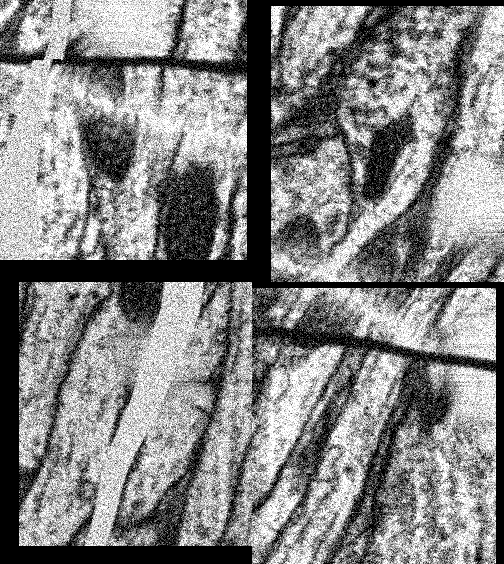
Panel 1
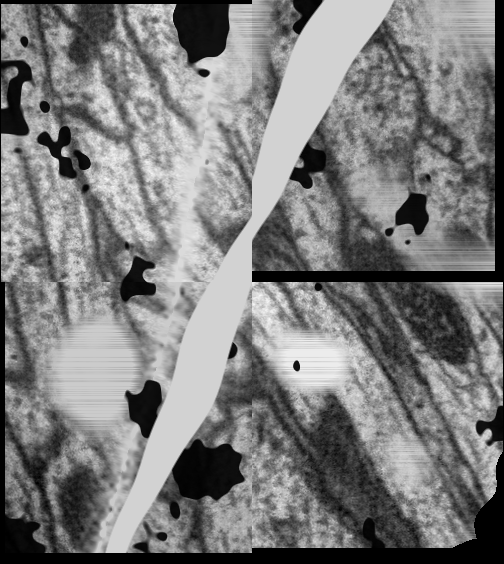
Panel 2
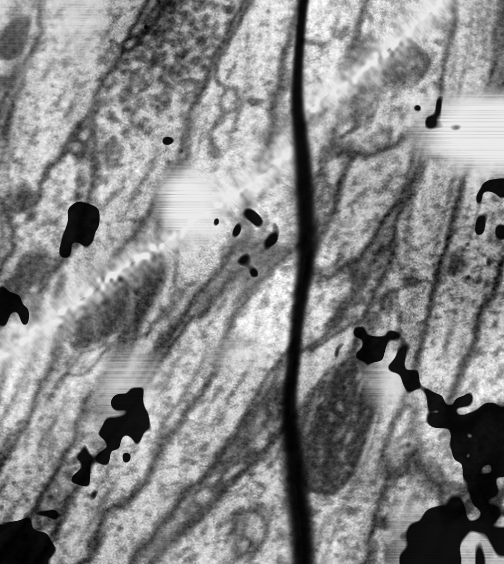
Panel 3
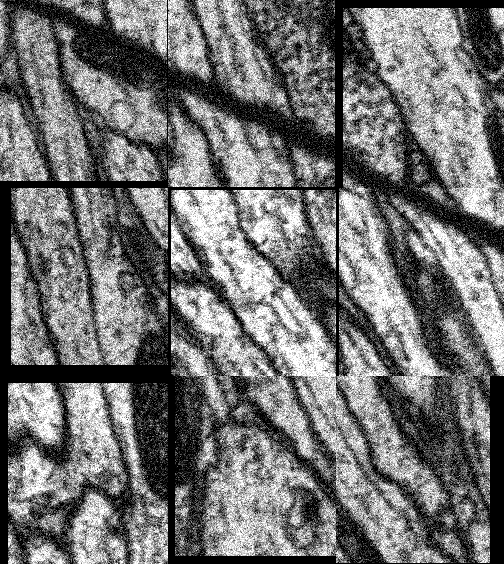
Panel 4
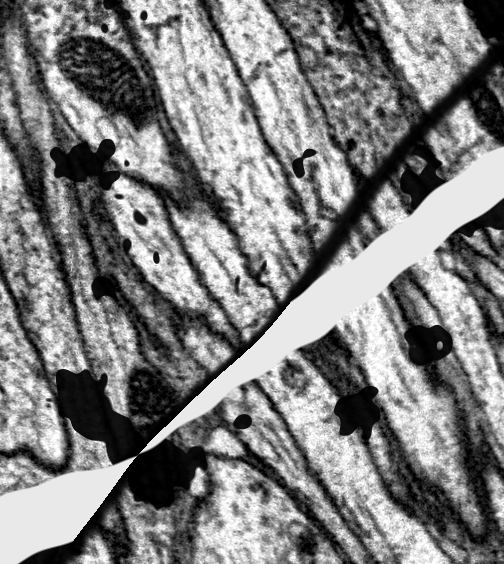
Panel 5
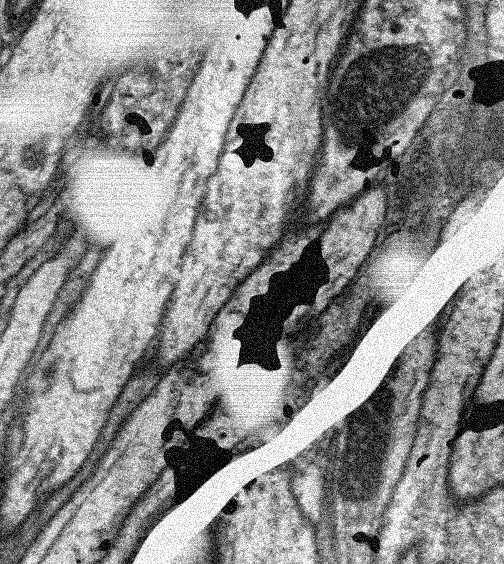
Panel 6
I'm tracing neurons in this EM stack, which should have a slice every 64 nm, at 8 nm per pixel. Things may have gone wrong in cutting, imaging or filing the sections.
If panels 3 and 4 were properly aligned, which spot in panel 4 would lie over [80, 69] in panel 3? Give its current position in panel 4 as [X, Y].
[422, 89]

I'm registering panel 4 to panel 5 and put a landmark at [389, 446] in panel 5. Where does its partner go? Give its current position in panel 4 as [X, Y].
[381, 412]

